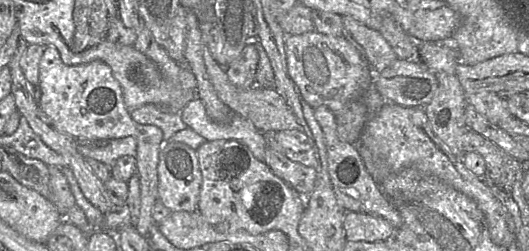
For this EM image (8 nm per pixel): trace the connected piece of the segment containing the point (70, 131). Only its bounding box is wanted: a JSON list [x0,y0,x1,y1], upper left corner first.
[39,47,137,141]

